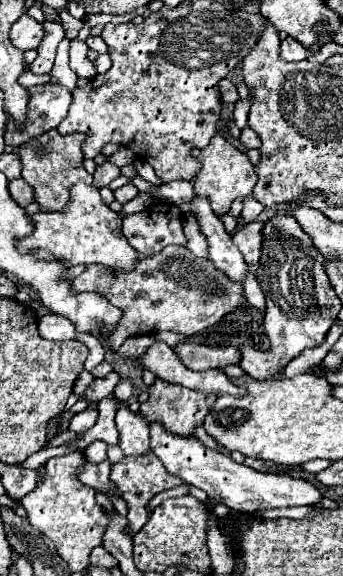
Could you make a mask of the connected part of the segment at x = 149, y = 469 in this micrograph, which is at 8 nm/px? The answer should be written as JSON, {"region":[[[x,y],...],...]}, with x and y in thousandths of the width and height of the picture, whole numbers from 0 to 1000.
{"region":[[[443,785],[414,788],[414,792],[397,792],[397,795],[362,792],[350,802],[327,806],[321,830],[327,830],[327,837],[332,837],[338,847],[344,847],[344,861],[350,861],[350,865],[367,872],[367,878],[373,878],[373,896],[367,896],[367,899],[373,899],[373,924],[379,924],[385,931],[402,927],[402,924],[420,917],[420,910],[431,906],[431,899],[437,899],[437,892],[431,892],[431,872],[437,872],[455,858],[536,840],[536,837],[525,837],[525,830],[490,823],[484,813],[478,813],[478,806],[466,802],[466,795],[455,795]]]}

